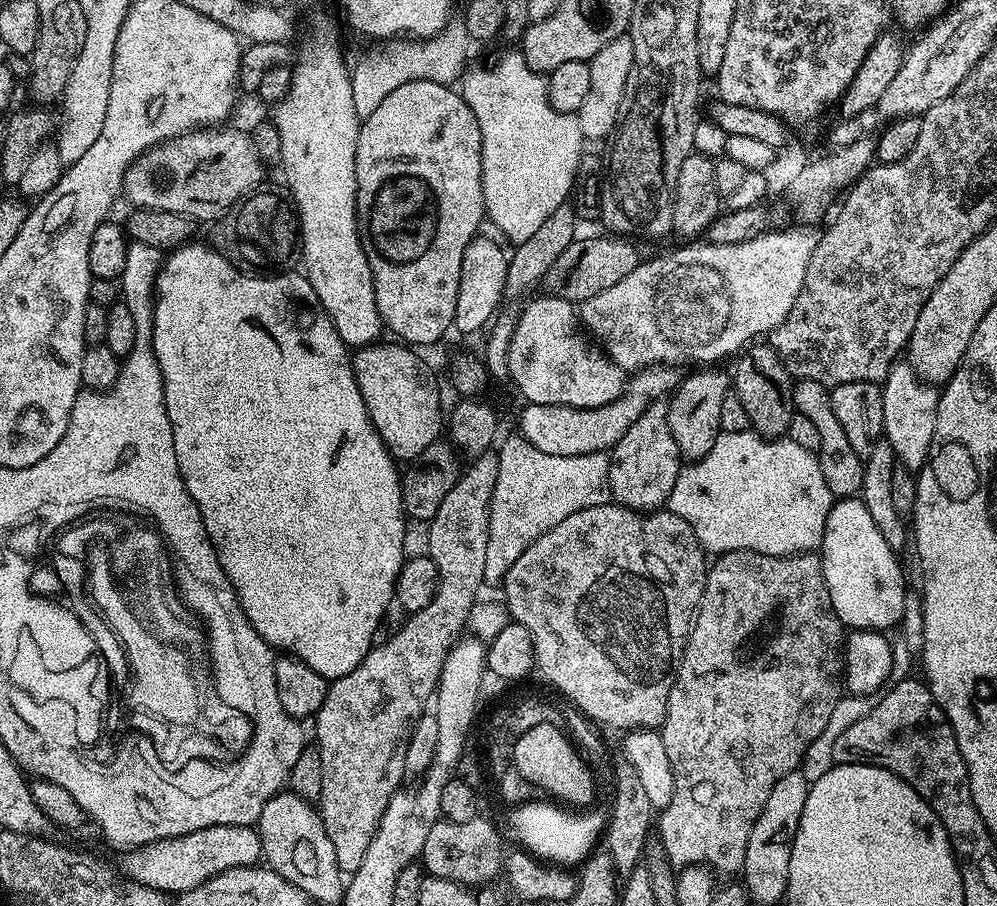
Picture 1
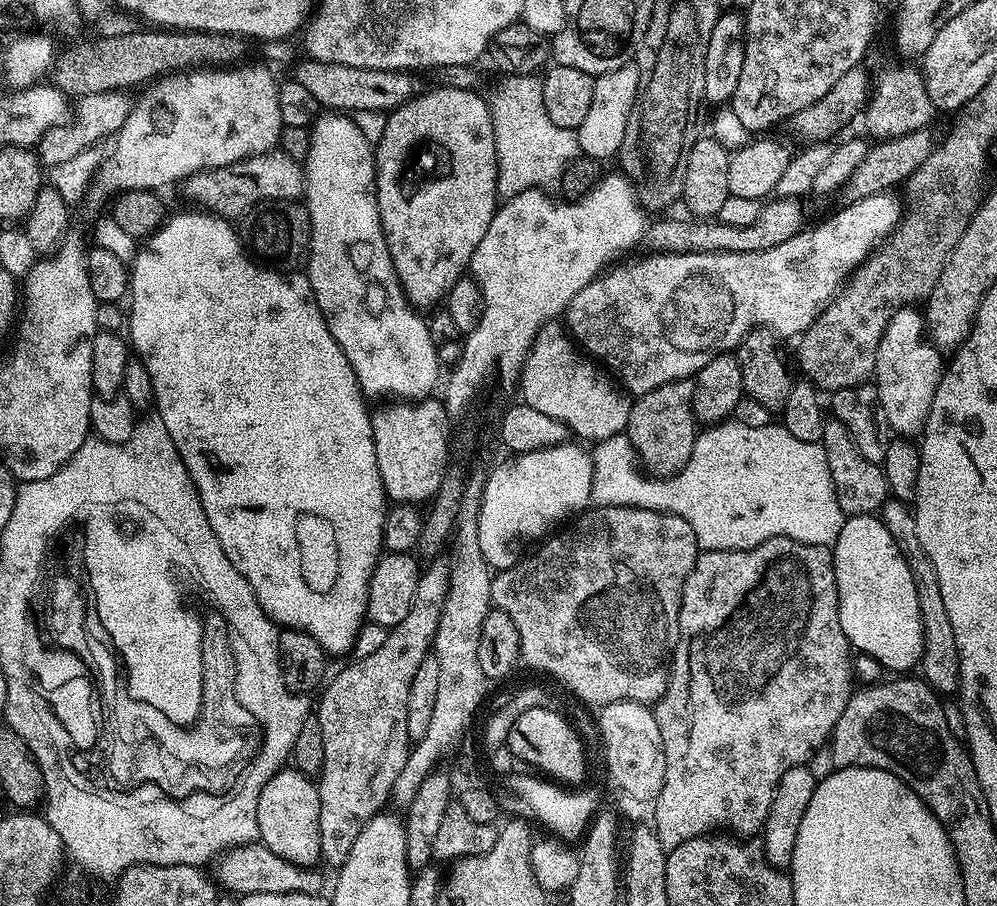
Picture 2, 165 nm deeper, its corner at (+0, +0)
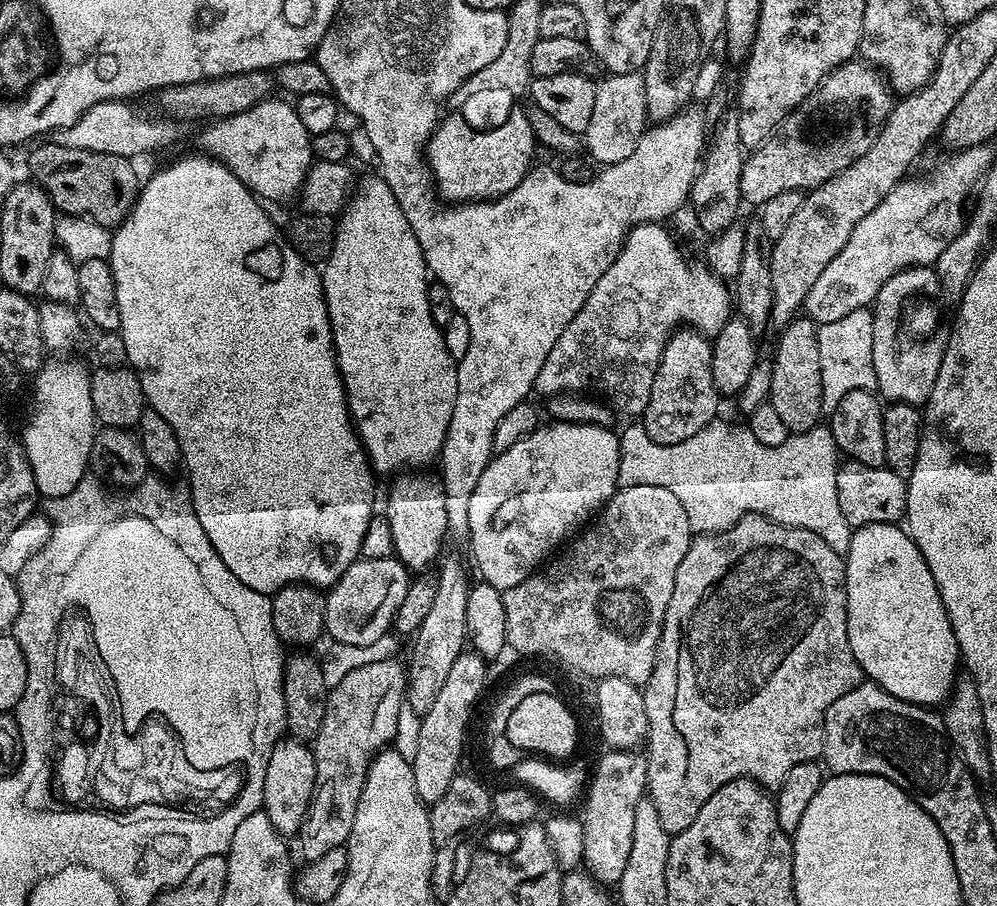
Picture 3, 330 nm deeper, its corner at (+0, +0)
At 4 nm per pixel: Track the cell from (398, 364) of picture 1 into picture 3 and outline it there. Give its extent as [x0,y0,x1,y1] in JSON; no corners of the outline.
[386,474,448,574]

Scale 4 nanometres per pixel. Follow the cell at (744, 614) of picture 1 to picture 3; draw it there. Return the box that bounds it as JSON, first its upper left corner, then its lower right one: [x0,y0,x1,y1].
[643,516,865,834]

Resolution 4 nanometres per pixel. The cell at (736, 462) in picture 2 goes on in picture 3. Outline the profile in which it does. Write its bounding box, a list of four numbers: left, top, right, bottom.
[618,418,854,557]

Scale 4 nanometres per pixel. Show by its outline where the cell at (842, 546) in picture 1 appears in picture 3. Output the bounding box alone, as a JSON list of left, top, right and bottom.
[844,524,961,705]

